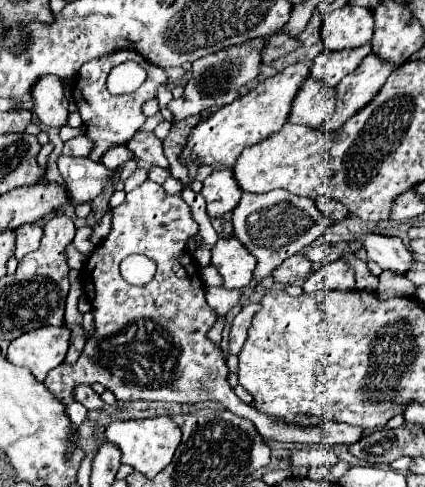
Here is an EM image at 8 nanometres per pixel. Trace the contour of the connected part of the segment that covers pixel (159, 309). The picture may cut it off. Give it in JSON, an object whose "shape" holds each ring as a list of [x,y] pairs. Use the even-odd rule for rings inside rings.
{"shape":[[[144,181],[126,193],[126,201],[112,213],[114,219],[110,235],[94,249],[82,269],[82,283],[92,305],[96,329],[92,337],[88,337],[76,363],[58,365],[48,373],[44,381],[48,389],[52,389],[64,404],[65,413],[72,419],[74,429],[79,428],[87,415],[87,409],[72,395],[74,387],[100,383],[110,389],[118,401],[216,401],[234,415],[250,419],[256,425],[258,433],[270,441],[332,447],[338,443],[352,445],[362,437],[362,431],[354,425],[334,421],[310,427],[292,425],[290,421],[262,413],[236,397],[234,389],[228,385],[228,367],[224,363],[224,353],[206,337],[206,331],[216,321],[216,313],[204,299],[204,281],[198,267],[187,253],[182,253],[186,249],[186,241],[198,233],[198,223],[190,217],[190,207],[182,201],[180,195],[168,195],[162,185]],[[130,253],[144,253],[158,265],[158,271],[150,283],[134,287],[122,279],[118,265]],[[138,333],[152,335],[138,341]],[[184,333],[204,333],[204,357],[196,351]],[[202,379],[204,399],[198,399]]]}

